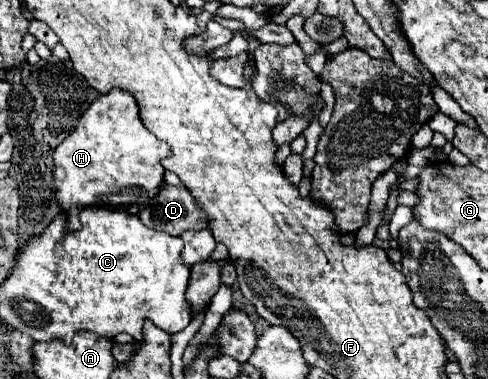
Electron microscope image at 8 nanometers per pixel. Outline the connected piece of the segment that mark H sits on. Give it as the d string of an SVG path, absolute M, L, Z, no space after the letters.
M111 90L105 96L97 96L95 102L81 114L75 130L55 148L53 152L53 180L57 188L57 202L63 214L67 214L67 232L75 232L81 228L79 212L87 206L107 208L107 210L125 210L125 212L139 212L151 202L151 196L155 196L155 188L163 184L163 168L161 160L169 156L167 144L157 140L155 134L147 132L143 128L143 122L139 120L139 108L131 94L123 90Z

